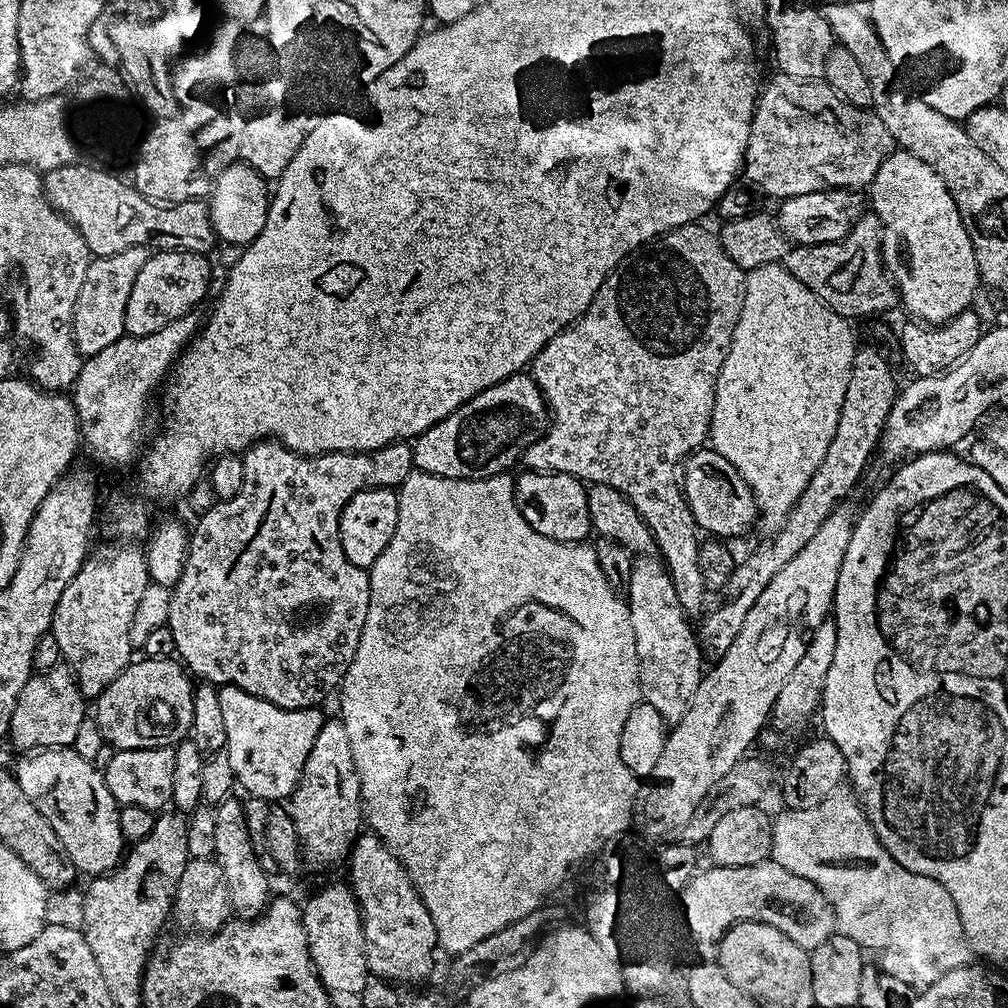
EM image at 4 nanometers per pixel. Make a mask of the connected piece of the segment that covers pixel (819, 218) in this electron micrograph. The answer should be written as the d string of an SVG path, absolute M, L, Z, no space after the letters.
M827 188L810 194L798 194L779 201L780 209L774 212L776 225L793 245L825 244L838 242L850 234L850 230L866 211L866 196L863 191L851 188Z

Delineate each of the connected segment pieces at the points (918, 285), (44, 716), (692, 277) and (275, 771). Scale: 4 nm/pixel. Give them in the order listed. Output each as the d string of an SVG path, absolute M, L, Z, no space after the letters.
M894 150L886 158L886 162L878 166L878 174L872 180L870 208L880 220L880 257L884 271L896 286L902 308L904 304L905 310L912 315L909 317L935 326L945 324L950 318L969 311L970 305L977 299L976 284L981 283L980 271L972 243L958 214L958 206L954 198L950 198L950 190L946 190L942 178L938 178L938 174L934 174L934 170L926 166L922 158L914 158L914 154L903 150Z
M57 666L49 672L34 674L18 694L18 702L8 723L8 736L37 740L40 746L70 746L74 734L78 734L78 726L82 726L86 718L84 704L86 697L80 693L76 677L67 667Z
M703 223L683 224L674 230L657 236L655 240L643 245L639 250L631 252L625 260L616 265L616 269L605 278L596 292L592 305L577 316L569 327L554 334L542 346L542 350L530 365L530 375L537 388L544 393L550 413L550 423L546 431L531 444L522 457L525 469L534 472L561 472L570 474L574 479L588 484L601 484L618 490L634 506L641 518L652 531L655 551L667 569L668 576L674 582L674 590L678 594L678 602L682 602L682 610L689 617L699 617L705 611L704 596L706 589L702 582L702 570L698 570L698 550L702 540L694 522L694 514L684 500L684 493L678 483L678 473L682 465L693 452L705 447L712 430L712 411L716 397L716 379L724 365L726 354L732 345L732 335L740 320L740 307L744 304L746 291L746 272L731 260L720 246L720 237L715 231L707 232Z
M233 684L220 688L218 703L222 706L222 719L226 721L226 751L229 754L235 783L240 788L244 787L248 796L256 796L259 800L287 801L295 792L296 785L300 783L306 758L314 746L314 738L318 738L318 730L322 730L324 725L325 713L320 713L319 707L279 708Z

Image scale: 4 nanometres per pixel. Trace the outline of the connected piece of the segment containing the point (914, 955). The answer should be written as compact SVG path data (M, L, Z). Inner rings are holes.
M833 799L823 811L816 814L821 816L813 815L808 810L791 813L792 820L786 821L784 829L781 827L778 832L778 843L774 849L778 863L786 870L814 882L824 891L824 897L836 912L839 931L854 938L854 942L858 942L861 948L880 948L906 954L921 985L930 985L948 971L967 965L970 949L950 894L938 882L903 868L884 849L884 843L876 836L872 823L863 811L853 801L852 805L850 801L840 799Z

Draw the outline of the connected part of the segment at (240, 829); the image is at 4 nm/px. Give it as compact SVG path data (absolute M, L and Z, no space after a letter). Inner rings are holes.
M236 798L223 801L216 808L216 820L218 822L218 834L216 835L216 851L220 864L224 868L224 874L230 886L230 898L232 907L241 917L255 918L268 907L268 876L256 857L257 845L252 842L252 835L248 829L248 823L244 820L244 805Z

